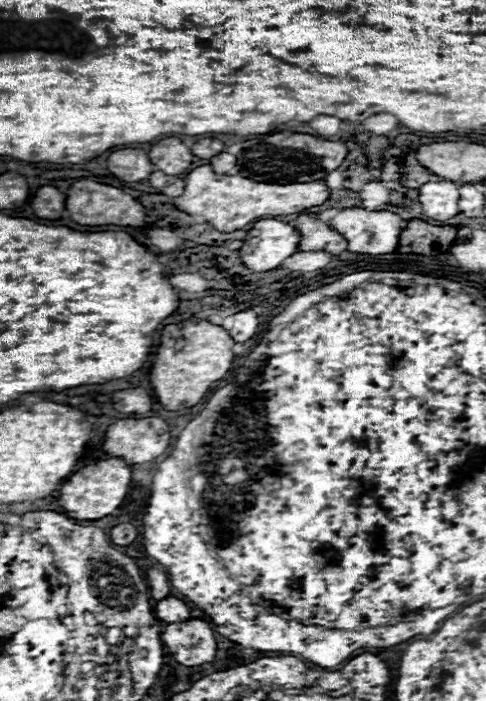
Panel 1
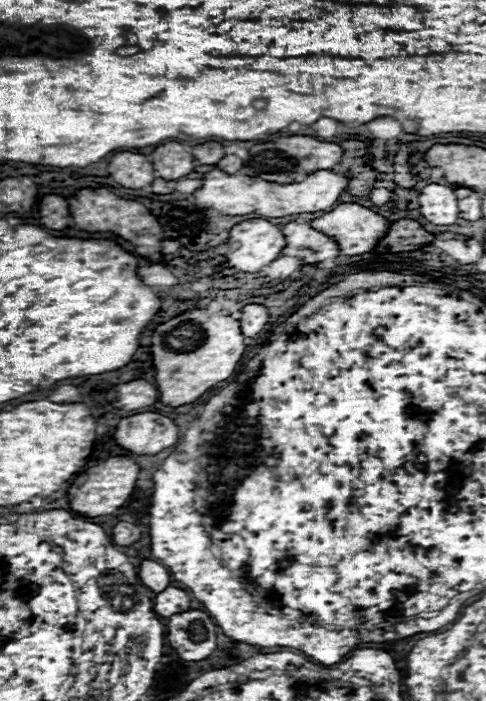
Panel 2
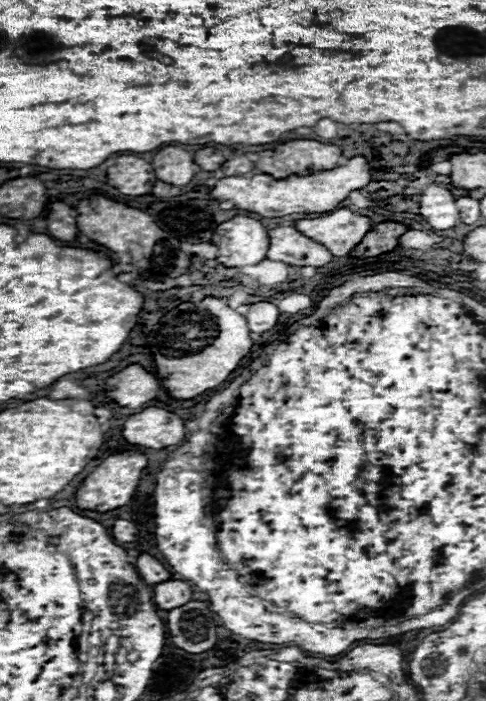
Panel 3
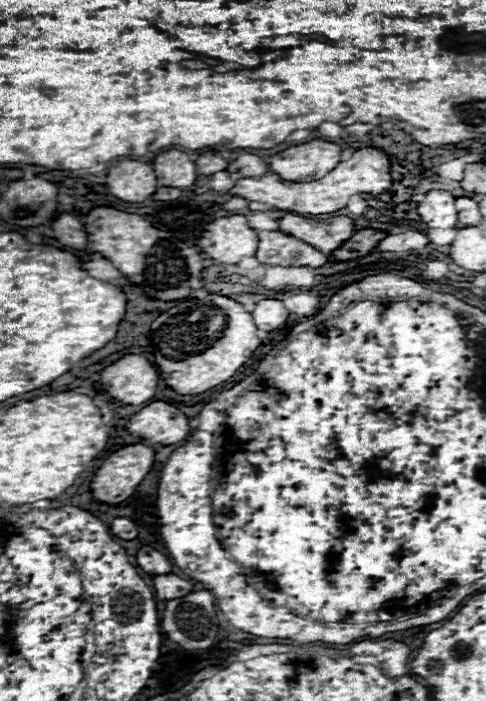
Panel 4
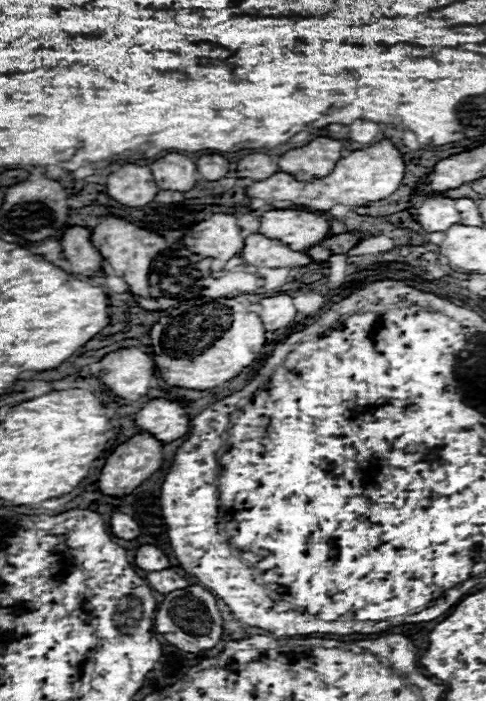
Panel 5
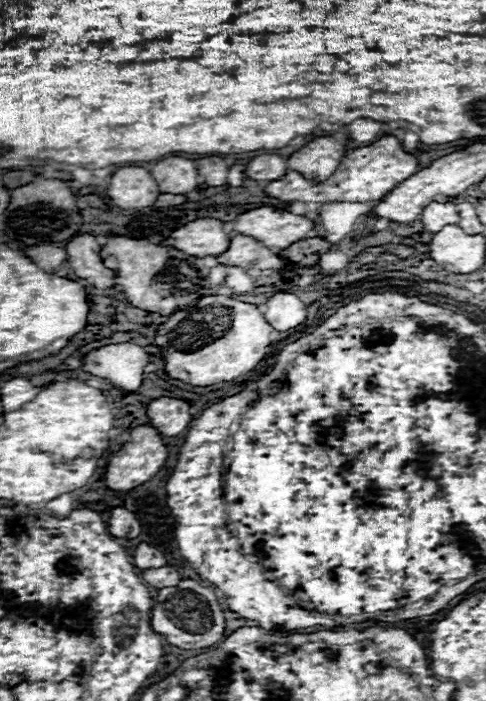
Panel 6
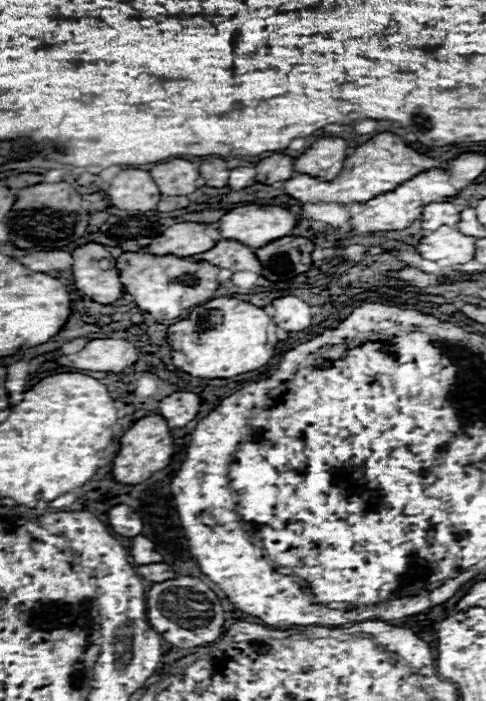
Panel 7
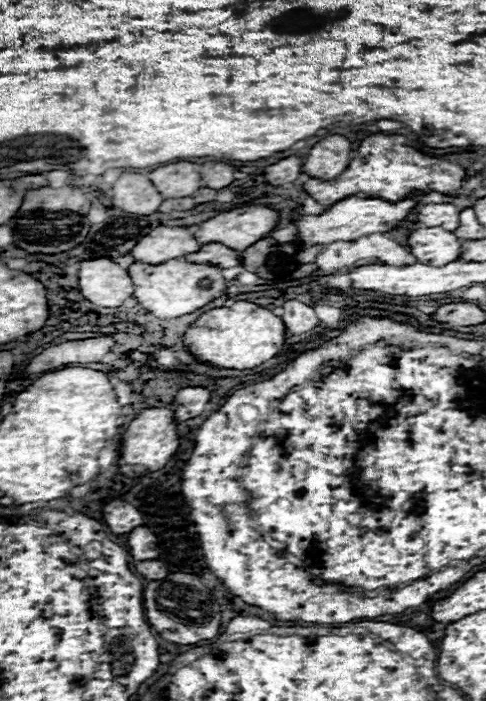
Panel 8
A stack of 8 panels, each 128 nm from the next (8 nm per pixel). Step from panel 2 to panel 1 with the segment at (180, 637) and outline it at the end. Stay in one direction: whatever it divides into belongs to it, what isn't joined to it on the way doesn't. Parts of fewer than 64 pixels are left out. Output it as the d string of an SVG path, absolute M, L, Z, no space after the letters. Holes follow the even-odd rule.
M192 618L180 624L168 624L162 642L176 662L184 666L202 666L214 660L216 638L208 622Z

